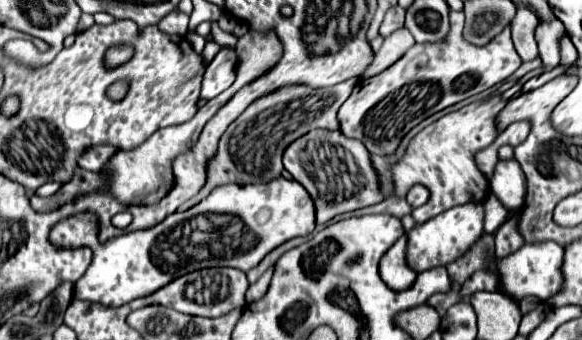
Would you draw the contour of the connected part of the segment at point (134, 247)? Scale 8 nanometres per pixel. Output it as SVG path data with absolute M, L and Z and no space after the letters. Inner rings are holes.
M278 177L266 185L216 187L198 205L184 213L176 211L168 215L160 225L124 233L108 239L106 243L96 243L96 247L92 247L94 257L88 271L74 285L74 297L118 307L132 299L152 295L192 269L234 267L240 271L250 271L266 257L266 253L284 241L310 235L316 227L316 207L308 191L298 181ZM198 221L210 223L204 225L204 229L220 231L220 237L212 241L200 235ZM190 225L196 229L192 231ZM204 241L208 241L208 247L200 245Z

